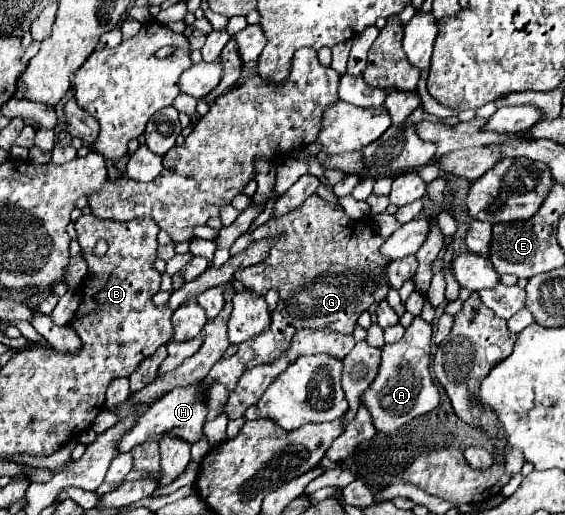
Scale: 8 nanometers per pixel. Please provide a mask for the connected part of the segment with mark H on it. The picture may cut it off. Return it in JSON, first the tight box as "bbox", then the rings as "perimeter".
{"bbox":[118,384,208,452],"perimeter":[[[200,384],[188,388],[176,388],[158,402],[154,402],[144,414],[140,414],[138,422],[134,424],[134,430],[130,430],[130,434],[126,434],[122,442],[118,442],[118,452],[130,452],[136,444],[142,444],[146,440],[160,440],[160,436],[164,434],[174,434],[174,438],[186,438],[186,442],[190,444],[198,442],[202,438],[202,426],[208,414],[208,406],[198,388]]]}

